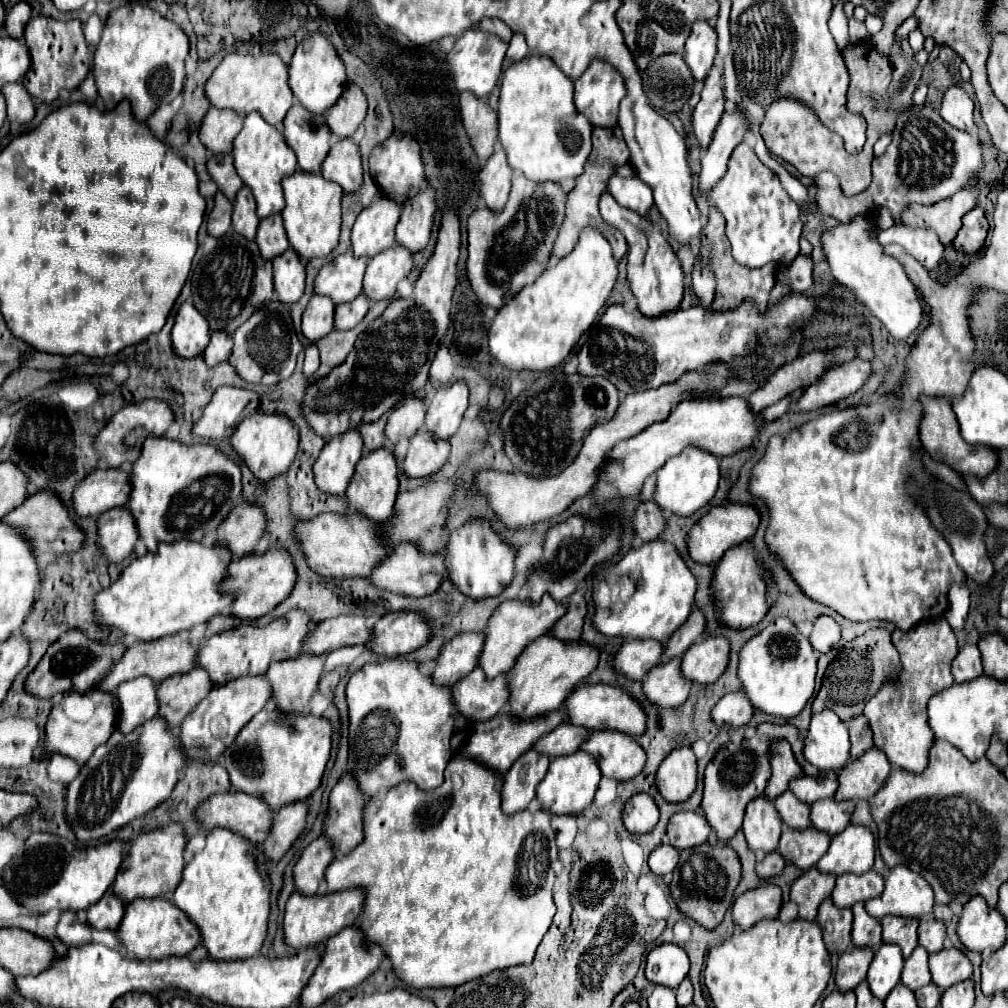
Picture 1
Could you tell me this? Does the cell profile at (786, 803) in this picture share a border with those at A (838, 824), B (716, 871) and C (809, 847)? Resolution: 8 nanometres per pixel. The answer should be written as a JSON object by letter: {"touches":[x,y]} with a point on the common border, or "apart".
{"A":{"touches":[810,814]},"B":"apart","C":{"touches":[797,829]}}

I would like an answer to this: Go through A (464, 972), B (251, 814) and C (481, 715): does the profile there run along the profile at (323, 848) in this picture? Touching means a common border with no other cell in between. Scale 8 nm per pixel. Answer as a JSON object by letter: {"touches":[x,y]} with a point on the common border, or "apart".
{"A":{"touches":[325,871]},"B":"apart","C":"apart"}

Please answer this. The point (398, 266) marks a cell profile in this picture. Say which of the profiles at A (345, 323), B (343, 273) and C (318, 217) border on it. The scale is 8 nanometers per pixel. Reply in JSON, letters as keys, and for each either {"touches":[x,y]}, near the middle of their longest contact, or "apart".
{"A":{"touches":[367,298]},"B":{"touches":[364,276]},"C":"apart"}

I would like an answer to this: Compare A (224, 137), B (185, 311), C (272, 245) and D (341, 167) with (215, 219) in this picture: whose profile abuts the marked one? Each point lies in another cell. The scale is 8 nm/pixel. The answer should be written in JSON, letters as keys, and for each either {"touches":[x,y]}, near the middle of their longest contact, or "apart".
{"A":"apart","B":"apart","C":"apart","D":"apart"}

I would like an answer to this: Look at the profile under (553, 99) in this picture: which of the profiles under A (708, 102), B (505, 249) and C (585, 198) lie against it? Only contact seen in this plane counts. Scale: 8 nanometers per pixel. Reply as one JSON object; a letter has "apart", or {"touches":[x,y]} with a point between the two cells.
{"A":"apart","B":{"touches":[533,179]},"C":{"touches":[589,153]}}

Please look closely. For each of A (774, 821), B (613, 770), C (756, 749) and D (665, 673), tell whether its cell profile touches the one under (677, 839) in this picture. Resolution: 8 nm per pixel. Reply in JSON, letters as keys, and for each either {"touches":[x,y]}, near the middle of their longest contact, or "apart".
{"A":"apart","B":"apart","C":{"touches":[706,819]},"D":"apart"}

